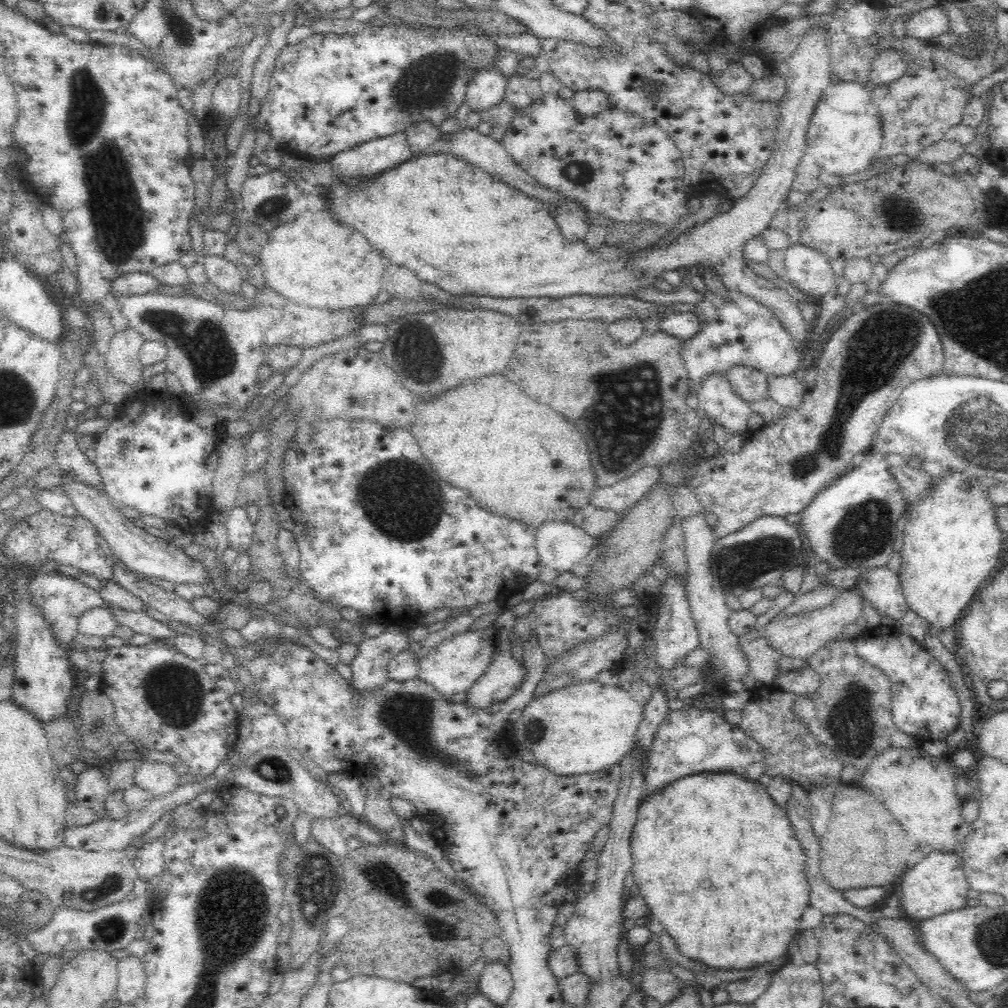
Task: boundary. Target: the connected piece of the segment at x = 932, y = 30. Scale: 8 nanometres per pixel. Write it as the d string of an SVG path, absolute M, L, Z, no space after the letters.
M939 5L909 12L906 22L906 36L918 40L932 41L934 37L948 36L949 20L947 12Z

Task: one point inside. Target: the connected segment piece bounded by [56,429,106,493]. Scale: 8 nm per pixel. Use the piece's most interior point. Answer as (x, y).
(70, 458)

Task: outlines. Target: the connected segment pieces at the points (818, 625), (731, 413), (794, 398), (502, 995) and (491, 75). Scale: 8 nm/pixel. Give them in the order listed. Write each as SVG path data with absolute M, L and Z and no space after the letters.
M856 588L842 589L828 606L786 618L772 619L760 633L767 640L768 645L778 650L782 657L806 660L823 648L830 639L838 636L845 626L860 618L864 601L866 600Z
M710 374L702 378L702 382L697 385L696 396L699 406L702 407L706 414L712 419L712 422L724 428L728 436L736 436L744 430L749 431L748 418L753 410L748 402L742 400L732 388L726 374Z
M800 375L766 376L766 379L769 398L783 407L798 408L802 404L802 396L808 392Z
M497 960L488 961L479 976L480 992L499 1006L506 1004L513 986L512 973L509 968Z
M497 68L479 70L469 80L465 102L474 112L480 112L503 100L508 78Z

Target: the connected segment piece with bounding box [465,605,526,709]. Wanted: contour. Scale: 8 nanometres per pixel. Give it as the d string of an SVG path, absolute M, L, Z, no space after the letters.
M504 605L502 612L493 622L498 634L495 641L498 651L496 651L493 662L486 669L486 673L481 678L478 678L478 681L467 691L468 698L466 698L465 702L469 706L474 706L474 709L490 709L492 704L508 700L522 686L522 682L526 678L526 667L524 667L524 664L518 664L512 657L512 644L508 640L509 634L513 631L515 617L512 608Z

